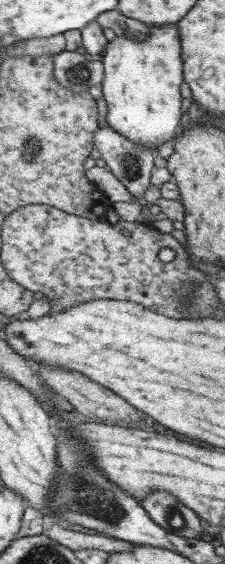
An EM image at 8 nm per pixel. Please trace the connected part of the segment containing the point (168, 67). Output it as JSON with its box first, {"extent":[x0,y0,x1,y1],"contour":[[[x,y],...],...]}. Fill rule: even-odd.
{"extent":[101,23,183,150],"contour":[[[176,23],[148,26],[148,29],[150,34],[144,41],[115,37],[103,48],[101,98],[106,102],[107,126],[126,140],[153,150],[154,146],[174,139],[182,128],[178,93],[183,81],[182,50]]]}

